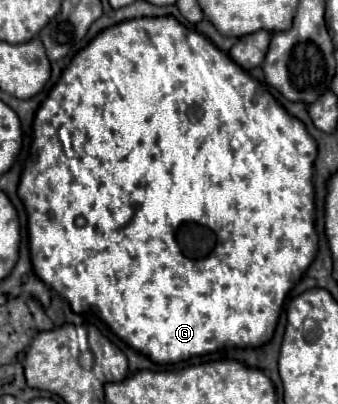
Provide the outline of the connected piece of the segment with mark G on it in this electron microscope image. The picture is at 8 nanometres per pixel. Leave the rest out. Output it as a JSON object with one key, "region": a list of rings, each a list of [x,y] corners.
{"region":[[[165,16],[165,18],[135,18],[135,20],[125,20],[121,24],[115,24],[103,32],[99,32],[89,46],[85,46],[81,52],[75,54],[75,58],[71,60],[71,64],[67,66],[67,70],[61,74],[59,82],[55,84],[55,88],[49,92],[47,100],[41,104],[37,116],[35,116],[35,124],[33,124],[33,132],[35,132],[35,140],[33,140],[33,154],[37,156],[35,160],[29,160],[29,164],[25,166],[21,180],[19,180],[19,198],[23,200],[27,214],[29,214],[29,246],[31,246],[31,262],[33,262],[33,272],[37,278],[41,278],[41,282],[45,282],[49,288],[53,288],[59,296],[63,296],[67,300],[67,304],[71,306],[71,310],[75,314],[83,314],[83,312],[97,312],[99,318],[115,332],[115,336],[119,336],[127,346],[135,348],[137,352],[141,352],[143,356],[151,358],[153,362],[159,364],[173,364],[173,362],[181,362],[187,360],[191,356],[201,356],[201,354],[209,354],[215,352],[219,348],[225,346],[237,346],[237,348],[259,348],[265,342],[271,340],[273,330],[277,326],[277,318],[281,314],[283,302],[289,294],[289,290],[303,278],[307,266],[313,262],[315,254],[317,254],[317,242],[311,242],[311,236],[315,236],[315,192],[313,192],[313,162],[317,158],[317,142],[315,138],[307,132],[305,124],[297,118],[293,118],[291,114],[287,114],[287,110],[271,96],[271,92],[267,88],[263,88],[249,72],[245,72],[241,66],[237,66],[225,52],[221,52],[209,38],[205,38],[203,34],[199,34],[195,28],[191,26],[183,26],[179,24],[173,16]]]}

